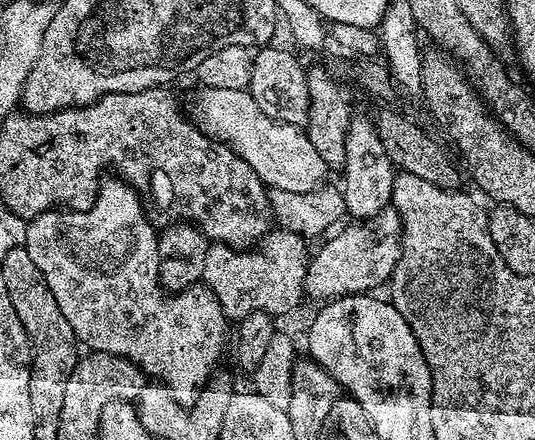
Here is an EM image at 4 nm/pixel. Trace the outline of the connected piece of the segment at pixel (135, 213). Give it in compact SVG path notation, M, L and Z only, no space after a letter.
M122 178L103 179L100 186L108 186L106 218L92 216L91 208L87 212L41 212L27 223L24 246L40 274L44 274L44 282L48 282L52 298L56 298L60 314L68 318L79 345L91 352L107 352L131 360L147 377L165 384L178 402L189 406L215 375L214 367L226 348L226 315L211 288L191 286L177 294L164 291L158 279L159 233L142 209L143 197Z

